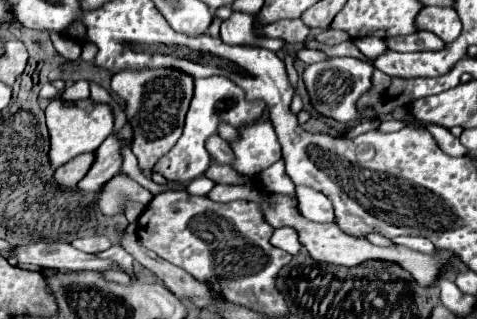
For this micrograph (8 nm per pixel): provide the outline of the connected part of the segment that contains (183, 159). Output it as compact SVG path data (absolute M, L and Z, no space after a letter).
M209 76L209 78L195 80L193 100L191 100L191 106L189 106L189 112L185 118L183 136L157 162L157 166L153 170L161 172L169 182L187 184L187 182L195 180L209 166L209 152L205 150L205 138L209 138L209 134L217 134L217 124L223 120L223 122L229 122L235 128L239 128L241 124L249 124L249 122L257 120L257 116L263 116L263 112L265 112L263 100L247 100L243 88L225 76Z

